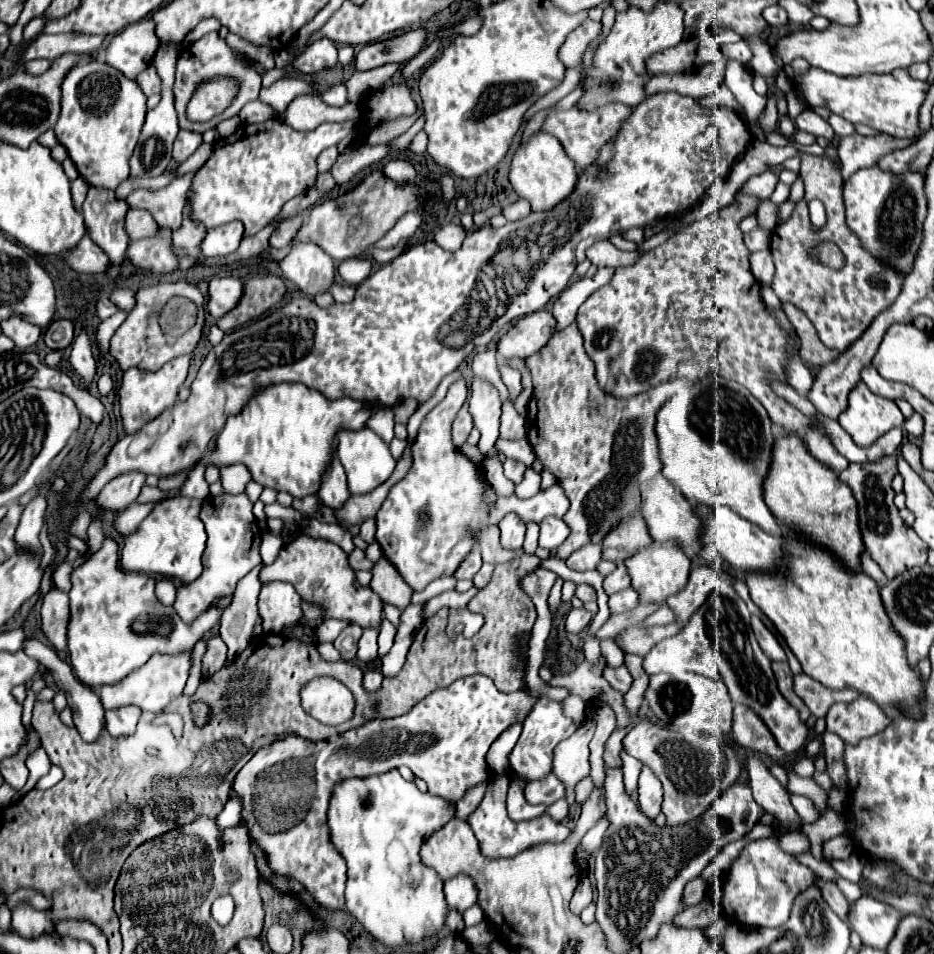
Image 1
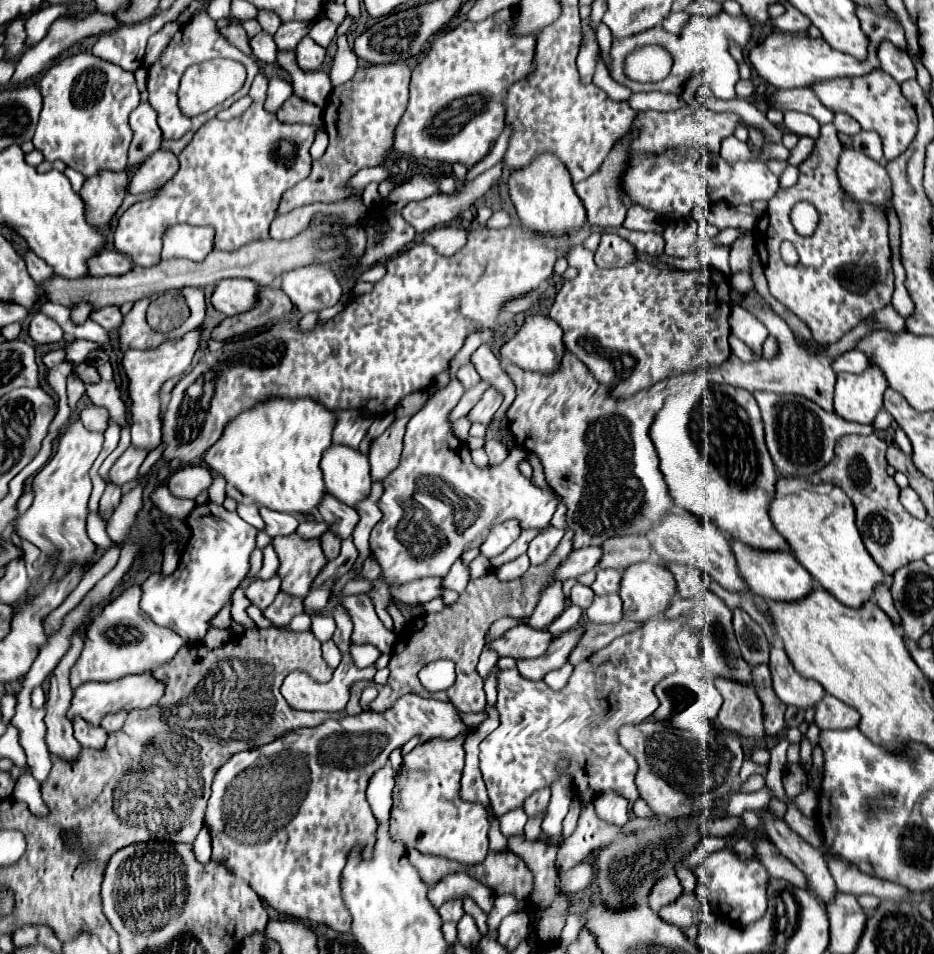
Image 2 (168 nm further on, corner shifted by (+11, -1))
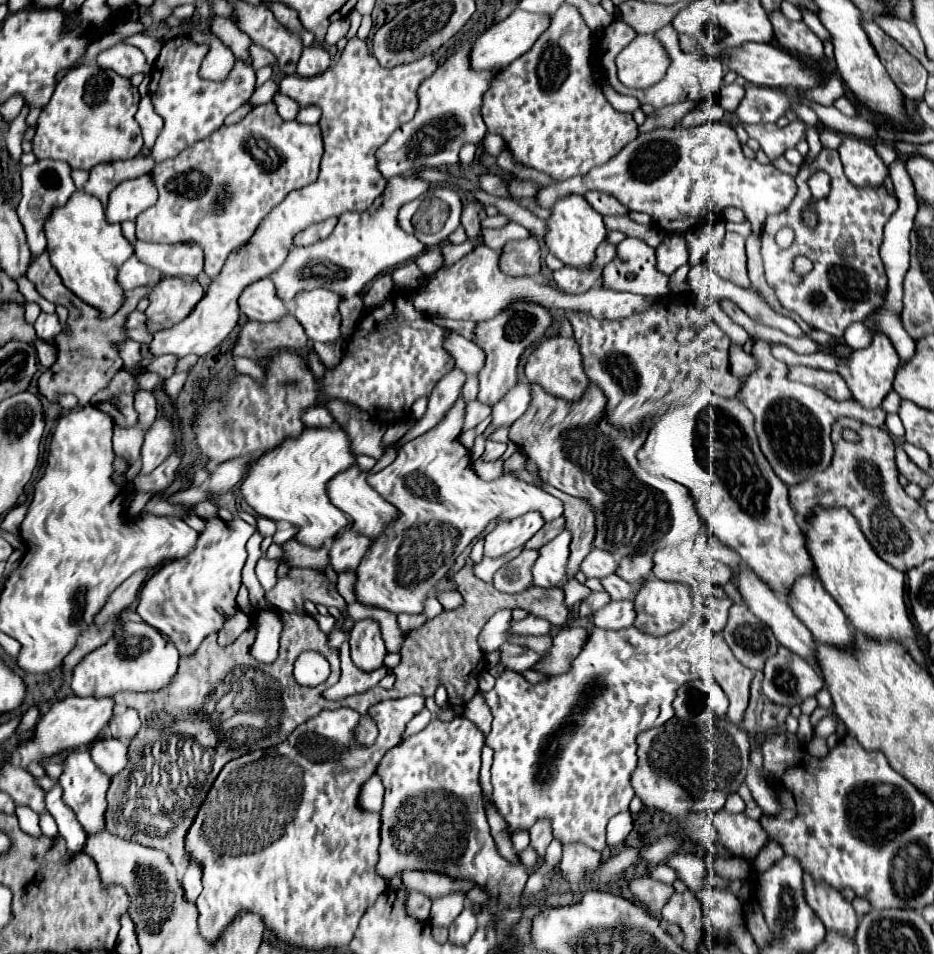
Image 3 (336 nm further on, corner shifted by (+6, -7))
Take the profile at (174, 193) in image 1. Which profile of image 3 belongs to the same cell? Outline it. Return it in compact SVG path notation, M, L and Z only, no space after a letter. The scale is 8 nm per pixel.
M135 243L135 255L141 263L159 269L167 277L197 277L203 273L203 249L197 243L175 243L175 245L155 245L155 243Z

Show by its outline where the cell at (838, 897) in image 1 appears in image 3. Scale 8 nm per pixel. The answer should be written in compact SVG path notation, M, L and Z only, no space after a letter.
M719 811L713 815L713 823L719 831L719 843L733 855L747 861L757 859L757 855L769 843L769 835L763 825L755 819L749 819L747 815L729 815Z

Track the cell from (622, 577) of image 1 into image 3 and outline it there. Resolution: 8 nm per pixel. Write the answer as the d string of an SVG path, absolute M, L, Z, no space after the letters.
M609 575L605 579L601 579L601 585L605 587L605 591L609 593L611 599L635 599L639 585L635 583L627 583L617 575Z

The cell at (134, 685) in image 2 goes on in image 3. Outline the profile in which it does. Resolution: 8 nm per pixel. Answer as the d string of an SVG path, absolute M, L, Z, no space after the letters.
M69 695L63 701L55 703L39 721L37 729L33 731L33 737L23 741L19 745L19 753L21 753L21 765L27 767L33 761L41 761L43 757L51 757L55 753L61 751L69 751L69 749L79 749L85 747L89 743L93 743L97 739L97 735L103 731L103 727L109 725L113 715L113 699L111 697L77 697L77 695Z

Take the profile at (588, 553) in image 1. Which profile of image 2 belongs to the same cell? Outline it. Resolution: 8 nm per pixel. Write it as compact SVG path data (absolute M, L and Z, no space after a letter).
M584 547L584 549L574 549L570 553L570 557L556 569L554 577L558 581L570 579L570 577L578 577L582 573L592 571L602 557L602 547Z

